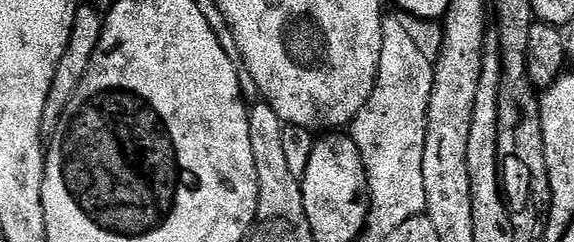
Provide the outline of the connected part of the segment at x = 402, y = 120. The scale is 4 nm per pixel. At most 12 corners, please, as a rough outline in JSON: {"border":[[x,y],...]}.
{"border":[[398,17],[350,123],[367,225],[425,213],[433,63]]}

